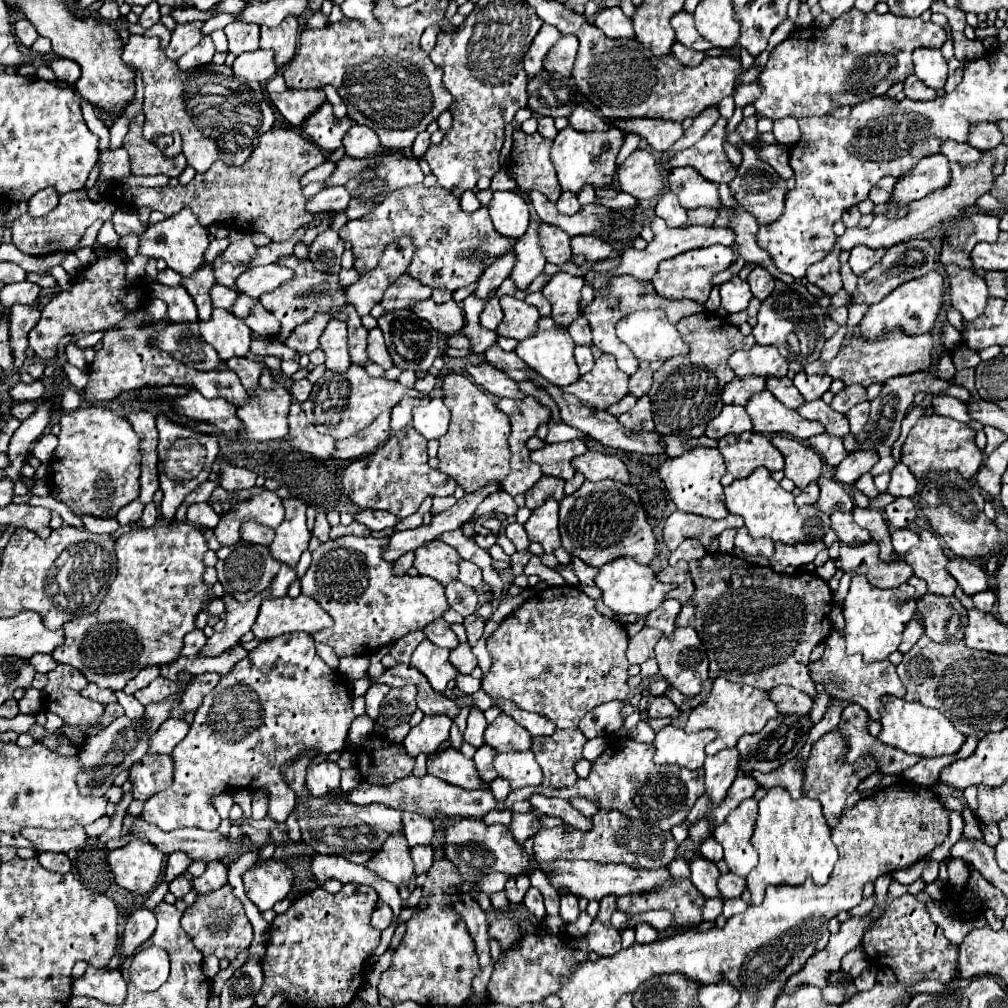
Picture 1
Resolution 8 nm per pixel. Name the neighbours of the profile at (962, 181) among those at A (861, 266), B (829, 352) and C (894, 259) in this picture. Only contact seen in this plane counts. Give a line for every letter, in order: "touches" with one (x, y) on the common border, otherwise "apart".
A: touches (867, 246)
B: apart
C: touches (902, 240)

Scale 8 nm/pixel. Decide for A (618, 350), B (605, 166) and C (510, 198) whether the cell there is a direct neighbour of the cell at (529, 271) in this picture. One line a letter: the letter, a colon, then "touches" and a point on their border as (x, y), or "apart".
A: apart
B: apart
C: touches (525, 230)

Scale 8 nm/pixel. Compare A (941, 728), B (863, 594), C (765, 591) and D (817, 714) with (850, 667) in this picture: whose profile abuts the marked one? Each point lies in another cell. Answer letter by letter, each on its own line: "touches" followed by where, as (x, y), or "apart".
A: touches (891, 695)
B: touches (860, 654)
C: touches (809, 672)
D: touches (824, 687)

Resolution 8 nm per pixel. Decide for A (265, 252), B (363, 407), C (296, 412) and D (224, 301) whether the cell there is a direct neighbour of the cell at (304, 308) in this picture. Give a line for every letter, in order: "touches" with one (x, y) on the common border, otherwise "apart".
A: touches (284, 256)
B: touches (357, 364)
C: apart
D: apart

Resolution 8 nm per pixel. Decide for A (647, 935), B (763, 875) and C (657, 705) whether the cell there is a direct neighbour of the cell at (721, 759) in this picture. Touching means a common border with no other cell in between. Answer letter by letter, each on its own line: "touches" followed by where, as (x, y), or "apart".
A: apart
B: apart
C: apart

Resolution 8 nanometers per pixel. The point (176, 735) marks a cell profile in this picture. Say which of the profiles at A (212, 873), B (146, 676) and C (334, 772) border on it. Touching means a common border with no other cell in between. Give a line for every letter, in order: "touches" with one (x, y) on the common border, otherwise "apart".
A: apart
B: apart
C: apart

